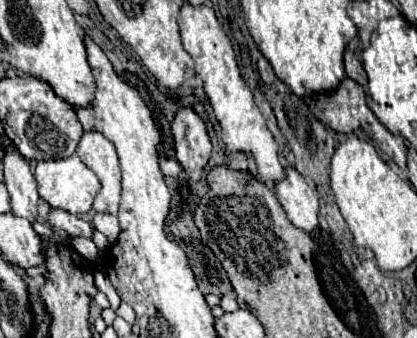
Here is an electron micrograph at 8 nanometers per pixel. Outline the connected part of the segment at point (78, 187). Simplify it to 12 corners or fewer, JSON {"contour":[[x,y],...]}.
{"contour":[[77,157],[39,161],[39,195],[55,209],[87,213],[101,189]]}

